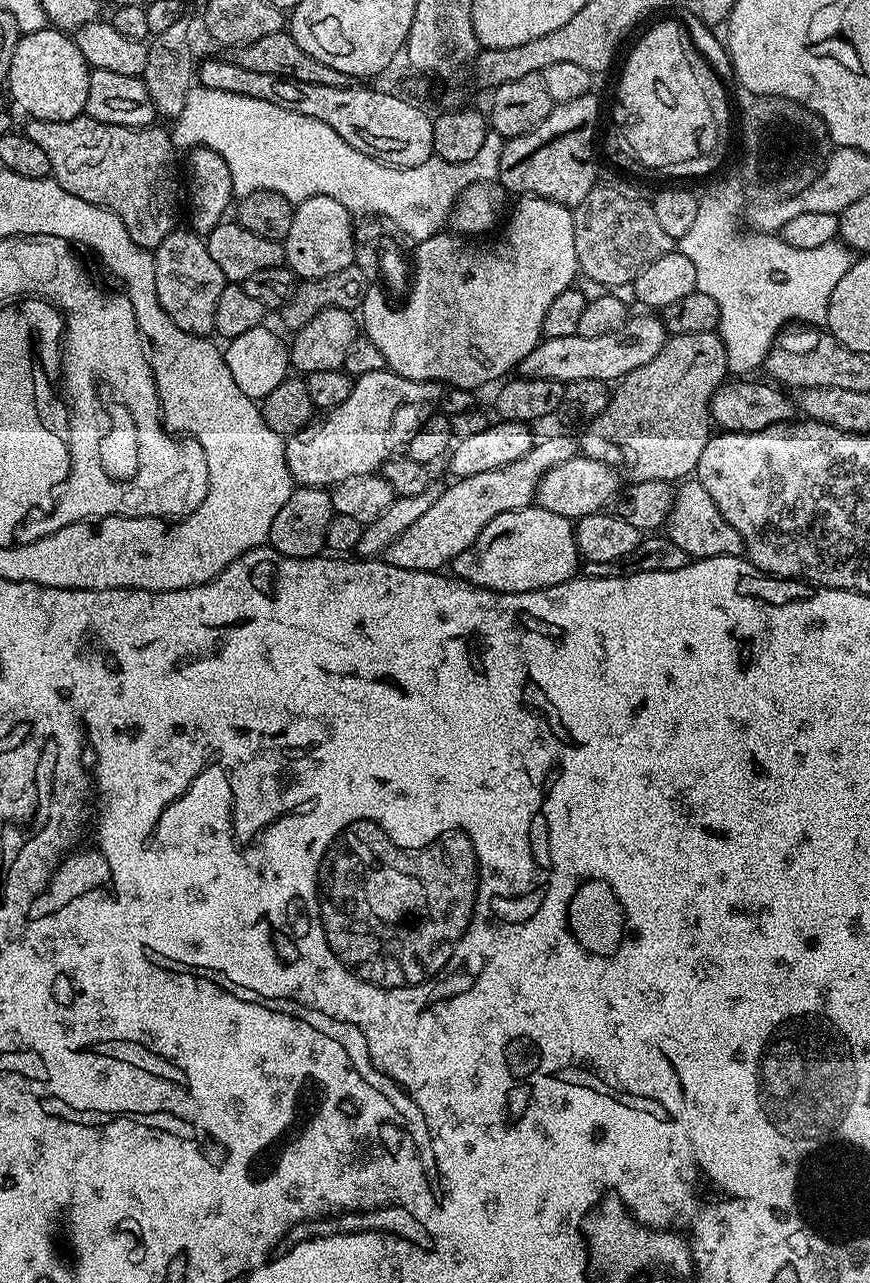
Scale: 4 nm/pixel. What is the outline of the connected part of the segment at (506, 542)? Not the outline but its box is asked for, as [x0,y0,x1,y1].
[450,506,581,592]

